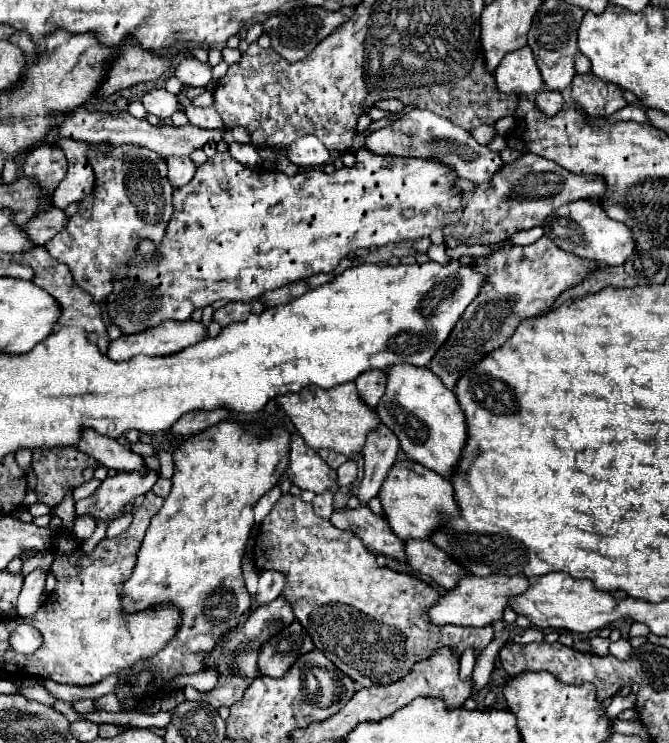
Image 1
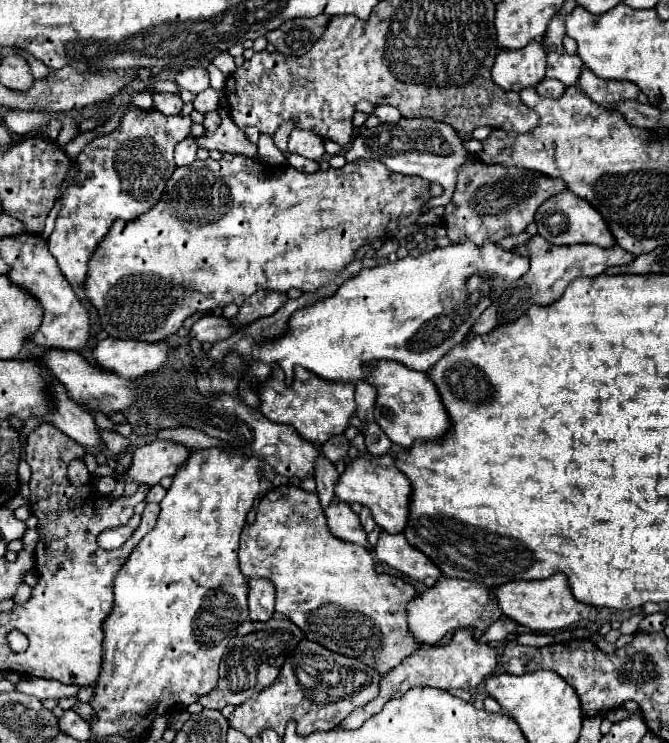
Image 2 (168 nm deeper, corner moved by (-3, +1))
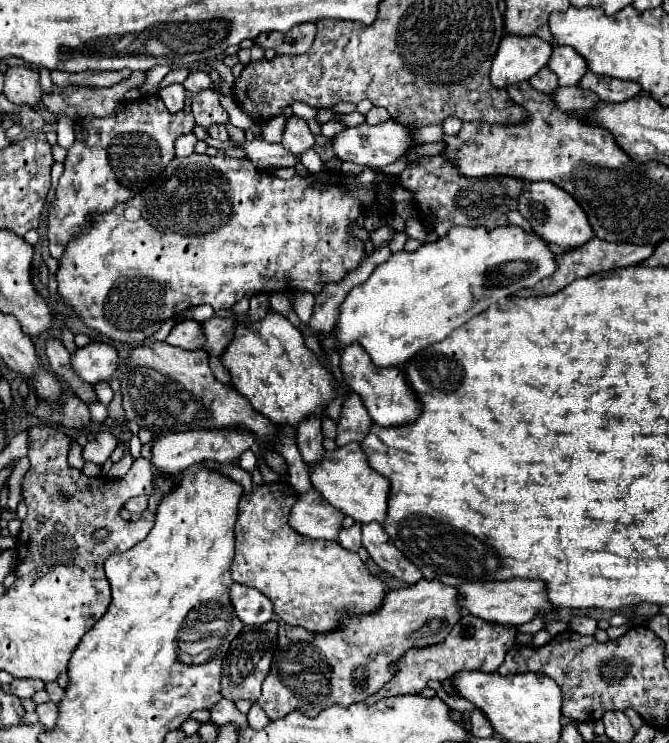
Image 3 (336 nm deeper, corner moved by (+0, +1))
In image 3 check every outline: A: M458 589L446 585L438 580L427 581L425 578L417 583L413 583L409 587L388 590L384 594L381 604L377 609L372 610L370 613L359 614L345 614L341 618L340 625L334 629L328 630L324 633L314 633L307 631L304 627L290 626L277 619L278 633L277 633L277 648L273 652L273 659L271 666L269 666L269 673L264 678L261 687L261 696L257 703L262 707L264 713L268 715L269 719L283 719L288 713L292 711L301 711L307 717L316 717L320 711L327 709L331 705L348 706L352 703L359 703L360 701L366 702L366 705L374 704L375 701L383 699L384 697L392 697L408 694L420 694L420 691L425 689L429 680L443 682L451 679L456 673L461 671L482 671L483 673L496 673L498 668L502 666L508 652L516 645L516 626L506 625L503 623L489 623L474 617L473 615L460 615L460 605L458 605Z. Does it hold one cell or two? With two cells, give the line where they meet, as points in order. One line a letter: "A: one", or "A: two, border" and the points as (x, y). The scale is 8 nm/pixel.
A: two, border (460, 615), (442, 642), (410, 650), (394, 669), (394, 675), (365, 701)

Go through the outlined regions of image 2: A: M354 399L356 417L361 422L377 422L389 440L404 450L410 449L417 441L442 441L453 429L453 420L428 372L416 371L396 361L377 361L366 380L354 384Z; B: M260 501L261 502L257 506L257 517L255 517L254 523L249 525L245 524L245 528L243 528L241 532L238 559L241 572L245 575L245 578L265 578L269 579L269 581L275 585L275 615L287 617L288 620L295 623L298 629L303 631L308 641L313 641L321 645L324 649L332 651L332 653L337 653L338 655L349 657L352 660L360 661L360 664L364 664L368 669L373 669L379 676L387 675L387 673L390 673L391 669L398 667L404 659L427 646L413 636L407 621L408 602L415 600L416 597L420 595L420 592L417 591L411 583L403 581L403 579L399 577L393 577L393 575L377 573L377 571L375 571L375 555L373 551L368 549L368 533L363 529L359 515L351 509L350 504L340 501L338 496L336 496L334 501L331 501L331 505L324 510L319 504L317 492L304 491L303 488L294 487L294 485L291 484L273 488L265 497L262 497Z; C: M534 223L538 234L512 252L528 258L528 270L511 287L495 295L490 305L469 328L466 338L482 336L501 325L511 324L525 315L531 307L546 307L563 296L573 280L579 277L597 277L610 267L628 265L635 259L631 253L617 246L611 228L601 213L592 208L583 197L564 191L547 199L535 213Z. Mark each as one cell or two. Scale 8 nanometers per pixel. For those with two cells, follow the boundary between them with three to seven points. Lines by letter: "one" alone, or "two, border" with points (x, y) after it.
A: two, border (366, 380), (376, 388), (376, 398), (373, 407), (374, 420)
B: two, border (324, 510), (327, 526), (336, 536), (367, 548)
C: two, border (537, 234), (540, 234), (556, 245), (589, 243), (603, 248), (616, 247)

